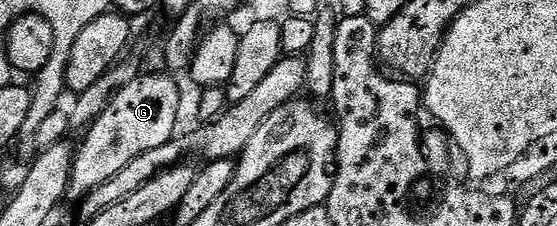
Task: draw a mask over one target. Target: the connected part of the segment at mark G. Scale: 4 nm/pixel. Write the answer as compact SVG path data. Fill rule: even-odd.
M140 74L111 99L109 106L86 129L87 141L75 148L68 201L82 201L97 186L109 182L117 170L125 170L133 158L141 158L141 154L149 154L149 150L157 150L157 146L165 146L173 139L179 124L179 88L167 76Z

